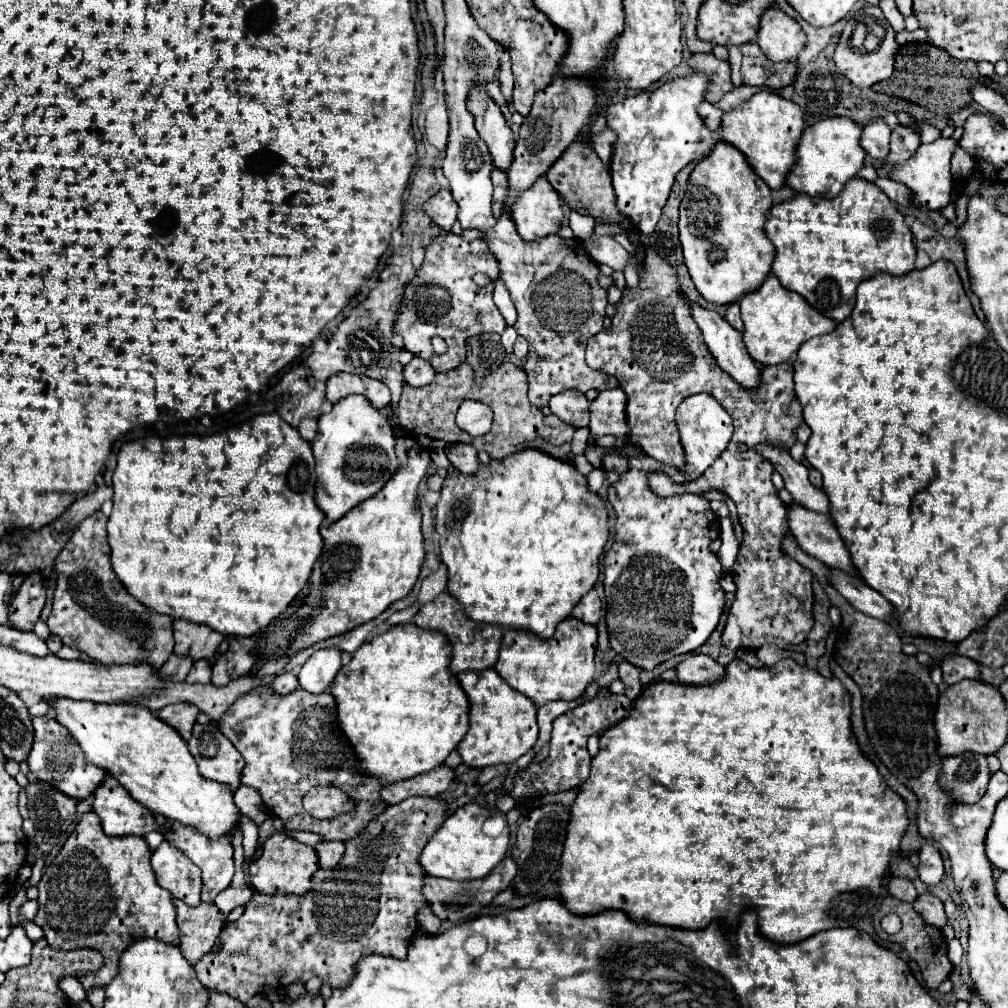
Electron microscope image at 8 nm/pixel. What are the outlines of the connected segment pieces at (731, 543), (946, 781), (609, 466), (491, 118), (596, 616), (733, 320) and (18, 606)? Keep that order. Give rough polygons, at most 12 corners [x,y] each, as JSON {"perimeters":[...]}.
{"perimeters":[[[728,517],[720,519],[718,558],[732,570],[738,558],[738,540]],[[986,756],[942,758],[940,784],[974,804],[986,792]],[[606,456],[602,468],[608,472],[628,472],[628,460],[622,456]],[[486,92],[468,104],[476,130],[488,144],[494,168],[514,160],[514,134]],[[590,590],[572,614],[586,624],[600,620],[602,602]],[[732,302],[726,310],[728,320],[736,330],[742,332],[738,302]],[[38,572],[10,604],[10,626],[32,630],[46,602]]]}

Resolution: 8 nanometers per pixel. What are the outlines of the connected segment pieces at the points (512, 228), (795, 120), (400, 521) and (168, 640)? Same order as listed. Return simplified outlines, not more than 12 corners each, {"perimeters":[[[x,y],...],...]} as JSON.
{"perimeters":[[[486,232],[530,344],[530,402],[618,388],[588,372],[608,292],[580,242]],[[762,90],[722,116],[772,190],[786,186],[804,126],[798,104]],[[412,446],[380,492],[320,528],[298,610],[310,646],[374,620],[426,558]],[[98,510],[56,558],[50,632],[100,664],[160,668],[170,616],[128,594]]]}

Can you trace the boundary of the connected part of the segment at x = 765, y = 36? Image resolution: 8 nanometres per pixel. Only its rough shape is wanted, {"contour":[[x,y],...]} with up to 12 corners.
{"contour":[[774,6],[756,42],[768,60],[794,62],[806,32]]}

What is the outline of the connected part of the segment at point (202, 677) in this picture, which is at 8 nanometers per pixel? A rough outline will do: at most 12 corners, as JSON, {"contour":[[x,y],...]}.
{"contour":[[196,660],[188,684],[210,682],[212,666],[208,660]]}

